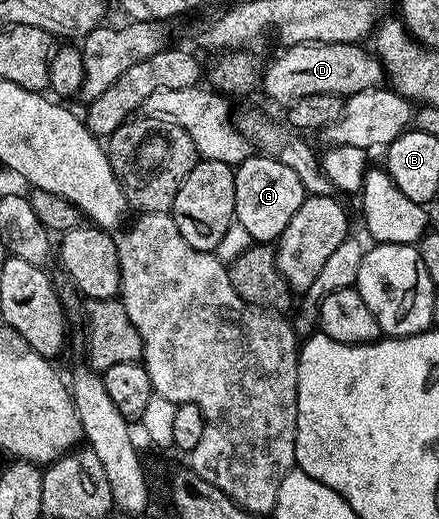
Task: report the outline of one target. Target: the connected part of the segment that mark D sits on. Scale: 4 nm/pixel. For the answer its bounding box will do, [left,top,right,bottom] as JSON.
[260,43,384,105]

